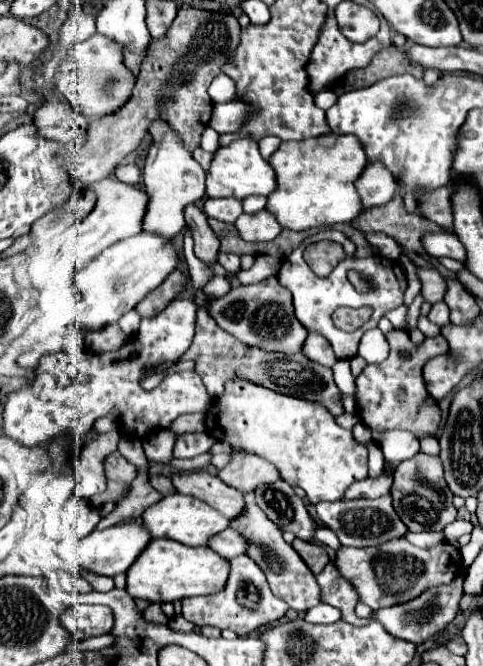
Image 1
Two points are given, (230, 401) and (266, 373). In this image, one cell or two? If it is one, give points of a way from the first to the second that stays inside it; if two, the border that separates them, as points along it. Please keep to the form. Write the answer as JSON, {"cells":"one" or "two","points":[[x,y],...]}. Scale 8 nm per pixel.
{"cells":"two","points":[[213,400],[222,396],[225,384],[236,377],[243,377],[250,380],[253,384],[264,386],[275,392]]}

